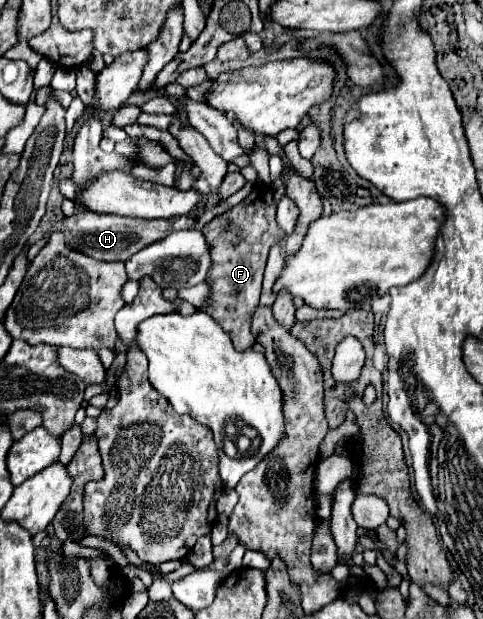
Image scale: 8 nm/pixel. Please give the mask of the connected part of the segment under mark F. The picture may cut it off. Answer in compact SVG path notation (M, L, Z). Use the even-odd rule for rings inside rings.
M253 184L251 194L241 204L233 206L231 210L227 210L227 214L219 218L213 218L201 230L211 252L211 268L205 278L207 286L211 288L211 300L207 300L207 304L203 304L203 308L199 310L207 312L211 318L217 320L217 324L231 336L233 346L239 352L253 348L255 344L255 336L251 332L251 316L259 306L263 270L267 264L269 248L281 244L281 240L285 238L285 232L275 220L275 212L277 202L273 200L273 188ZM225 220L231 222L231 236L219 234L219 230L225 228ZM233 230L237 230L237 236L233 236Z

